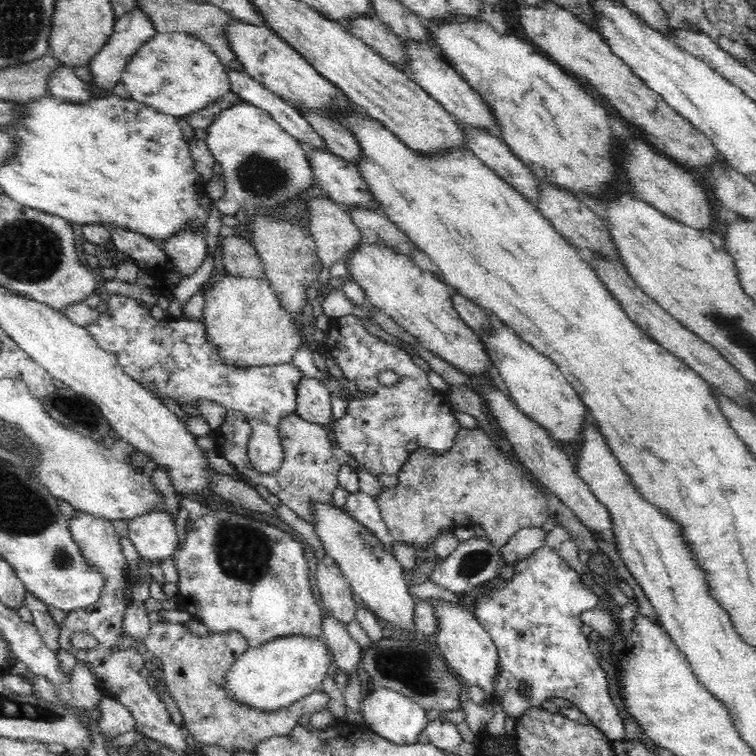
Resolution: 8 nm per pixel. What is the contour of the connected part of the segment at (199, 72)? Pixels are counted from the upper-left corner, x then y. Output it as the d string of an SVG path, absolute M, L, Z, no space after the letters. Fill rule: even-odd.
M184 32L157 33L131 56L121 82L131 100L183 118L217 103L231 91L224 63L204 42Z

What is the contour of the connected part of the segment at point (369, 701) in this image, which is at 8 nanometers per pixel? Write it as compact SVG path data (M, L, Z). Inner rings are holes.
M376 685L375 689L360 704L360 711L367 728L398 745L411 745L425 738L424 730L429 723L426 709L396 690Z

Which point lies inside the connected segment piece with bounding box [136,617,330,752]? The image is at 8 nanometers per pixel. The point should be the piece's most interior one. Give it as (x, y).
(195, 667)

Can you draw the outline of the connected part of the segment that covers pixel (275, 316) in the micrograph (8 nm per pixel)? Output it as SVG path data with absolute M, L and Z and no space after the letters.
M224 272L204 289L205 306L203 310L204 325L208 341L218 347L218 353L224 361L238 367L279 365L292 361L292 356L299 345L304 344L303 337L298 336L290 313L280 303L278 293L272 289L270 281L264 277L237 277Z

